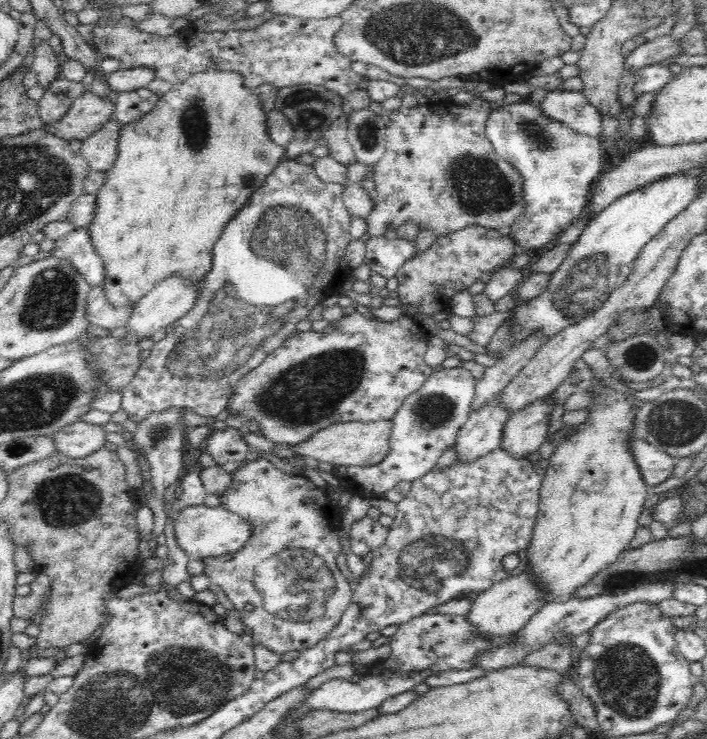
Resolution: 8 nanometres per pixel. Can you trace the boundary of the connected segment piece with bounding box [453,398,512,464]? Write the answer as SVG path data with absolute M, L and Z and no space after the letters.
M497 398L472 412L456 437L453 446L457 452L456 460L466 464L496 450L501 444L504 425L511 414L509 410L500 408Z

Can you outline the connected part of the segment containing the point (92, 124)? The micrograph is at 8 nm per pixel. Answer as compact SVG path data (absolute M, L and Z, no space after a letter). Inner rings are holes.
M87 91L78 97L63 118L45 129L66 141L84 141L104 127L115 114L115 102Z

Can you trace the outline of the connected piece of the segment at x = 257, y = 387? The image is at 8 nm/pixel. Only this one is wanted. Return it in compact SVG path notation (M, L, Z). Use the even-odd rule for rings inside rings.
M357 311L330 323L322 332L300 332L290 336L282 348L271 352L258 368L239 382L229 398L229 414L243 414L257 422L261 434L280 447L304 442L315 432L334 423L376 422L391 419L416 389L424 386L434 370L424 361L428 335L408 314L385 322L370 319Z

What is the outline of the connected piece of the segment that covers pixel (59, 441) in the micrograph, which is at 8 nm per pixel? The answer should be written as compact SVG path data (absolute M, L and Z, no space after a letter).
M79 420L63 426L50 436L53 438L56 451L70 458L79 459L104 447L106 433L108 432L104 431L100 425Z

